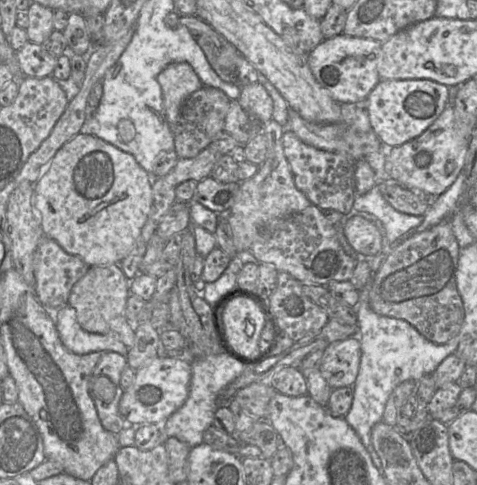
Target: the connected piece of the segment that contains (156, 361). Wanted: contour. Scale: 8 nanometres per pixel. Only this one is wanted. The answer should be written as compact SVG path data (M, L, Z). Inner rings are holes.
M158 356L135 372L133 384L123 391L119 412L127 425L161 425L187 400L191 381L189 359Z

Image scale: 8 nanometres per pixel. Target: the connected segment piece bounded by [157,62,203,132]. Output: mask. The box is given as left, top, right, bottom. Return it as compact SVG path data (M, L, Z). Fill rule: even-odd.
M186 62L169 64L157 75L157 81L162 90L166 119L174 132L183 102L203 85Z

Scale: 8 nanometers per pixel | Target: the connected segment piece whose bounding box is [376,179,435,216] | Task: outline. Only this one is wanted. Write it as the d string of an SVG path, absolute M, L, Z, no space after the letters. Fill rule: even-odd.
M393 179L376 183L383 198L396 210L415 216L423 216L435 197L421 191L412 191Z

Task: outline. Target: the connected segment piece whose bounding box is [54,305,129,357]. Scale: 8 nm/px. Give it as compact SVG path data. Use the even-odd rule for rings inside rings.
M69 305L60 307L54 311L54 319L63 345L72 353L84 355L108 351L127 356L129 348L118 337L84 330L77 321L76 311L73 307Z

